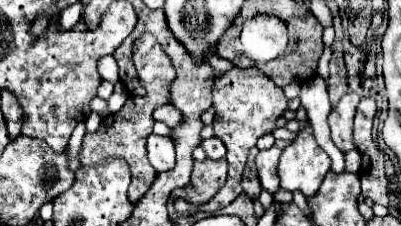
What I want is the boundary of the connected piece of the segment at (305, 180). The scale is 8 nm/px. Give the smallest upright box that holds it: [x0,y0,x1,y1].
[278,123,330,197]

